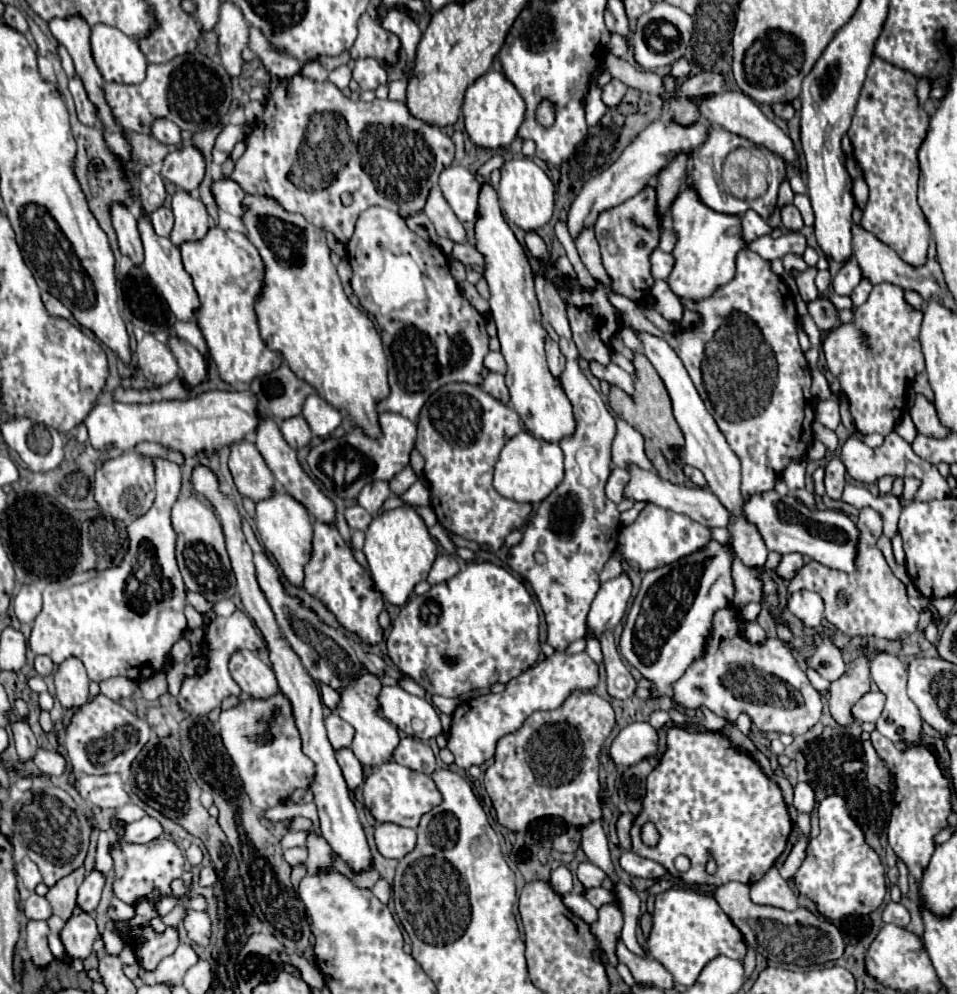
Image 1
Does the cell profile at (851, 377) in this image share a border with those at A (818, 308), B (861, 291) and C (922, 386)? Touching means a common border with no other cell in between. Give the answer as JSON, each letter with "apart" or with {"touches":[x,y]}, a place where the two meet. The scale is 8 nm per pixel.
{"A":{"touches":[832,328]},"B":{"touches":[866,298]},"C":{"touches":[915,376]}}

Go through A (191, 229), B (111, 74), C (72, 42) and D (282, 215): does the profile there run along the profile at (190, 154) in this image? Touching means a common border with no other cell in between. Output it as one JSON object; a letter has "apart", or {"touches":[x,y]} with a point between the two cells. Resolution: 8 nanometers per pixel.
{"A":{"touches":[185,191]},"B":"apart","C":"apart","D":"apart"}

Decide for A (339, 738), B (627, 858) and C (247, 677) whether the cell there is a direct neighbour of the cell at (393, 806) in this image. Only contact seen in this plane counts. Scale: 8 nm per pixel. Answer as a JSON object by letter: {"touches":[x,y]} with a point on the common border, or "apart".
{"A":"apart","B":"apart","C":"apart"}

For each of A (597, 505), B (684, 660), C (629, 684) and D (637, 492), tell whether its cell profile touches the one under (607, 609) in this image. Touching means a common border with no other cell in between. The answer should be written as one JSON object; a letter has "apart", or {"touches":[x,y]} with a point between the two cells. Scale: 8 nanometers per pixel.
{"A":{"touches":[590,606]},"B":{"touches":[627,609]},"C":{"touches":[604,631]},"D":"apart"}

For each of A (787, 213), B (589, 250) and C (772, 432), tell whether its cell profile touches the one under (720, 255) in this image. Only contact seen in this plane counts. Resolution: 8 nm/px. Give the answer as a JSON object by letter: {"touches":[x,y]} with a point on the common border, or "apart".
{"A":"apart","B":"apart","C":{"touches":[721,285]}}

